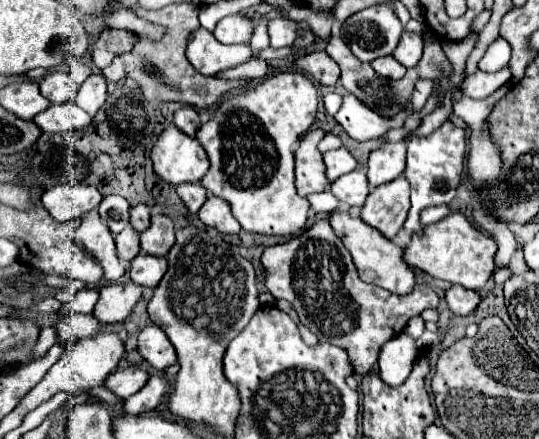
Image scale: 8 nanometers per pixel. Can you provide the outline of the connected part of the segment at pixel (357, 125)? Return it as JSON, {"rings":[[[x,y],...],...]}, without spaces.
{"rings":[[[346,94],[342,108],[336,112],[336,122],[354,140],[372,140],[376,134],[384,134],[386,128],[400,128],[412,114],[412,106],[402,108],[396,116],[386,118],[360,102],[354,94]]]}

